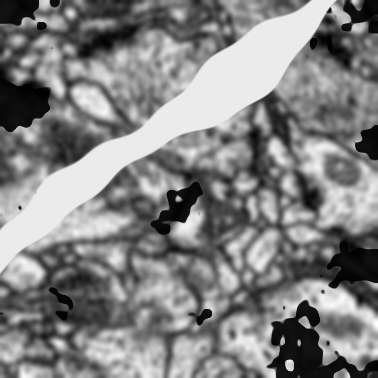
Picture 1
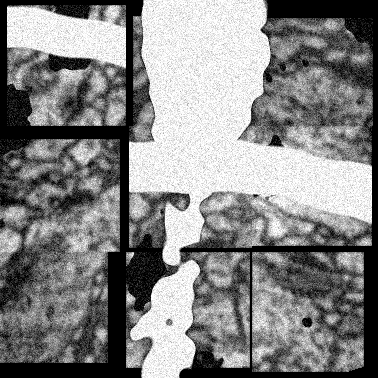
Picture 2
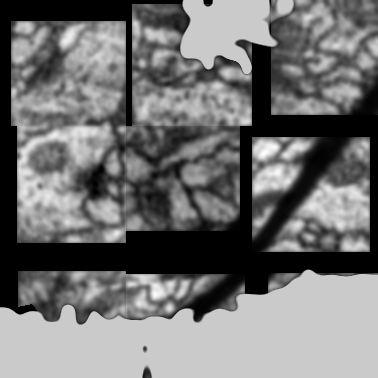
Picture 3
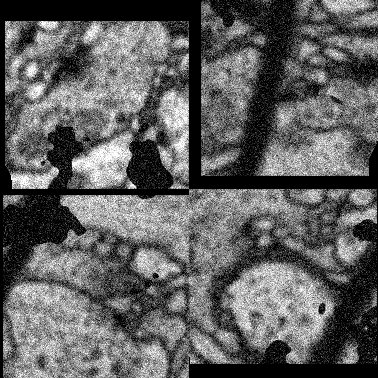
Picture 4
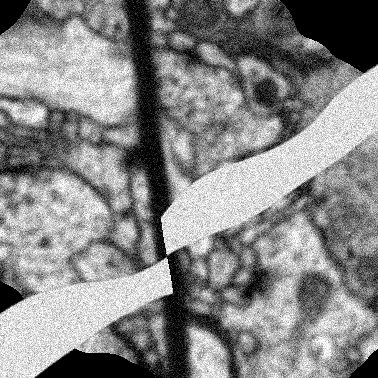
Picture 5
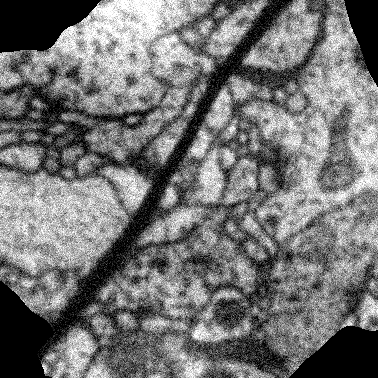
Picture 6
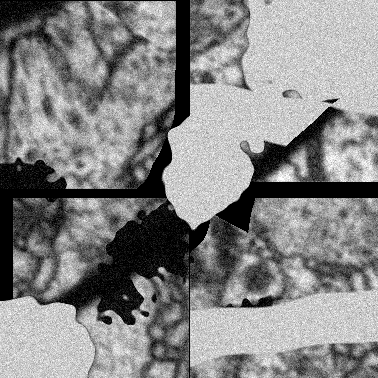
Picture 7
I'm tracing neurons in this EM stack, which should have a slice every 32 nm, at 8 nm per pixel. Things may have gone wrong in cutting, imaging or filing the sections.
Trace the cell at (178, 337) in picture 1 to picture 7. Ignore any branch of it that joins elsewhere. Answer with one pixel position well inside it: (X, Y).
(71, 36)

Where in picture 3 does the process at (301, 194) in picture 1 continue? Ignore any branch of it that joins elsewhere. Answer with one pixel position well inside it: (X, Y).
(112, 166)

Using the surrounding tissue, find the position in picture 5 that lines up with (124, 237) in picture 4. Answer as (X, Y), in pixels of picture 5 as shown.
(63, 106)

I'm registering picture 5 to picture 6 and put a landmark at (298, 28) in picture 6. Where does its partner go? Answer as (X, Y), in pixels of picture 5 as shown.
(210, 377)

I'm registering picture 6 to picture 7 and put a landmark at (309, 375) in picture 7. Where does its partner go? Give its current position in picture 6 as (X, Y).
(193, 251)

